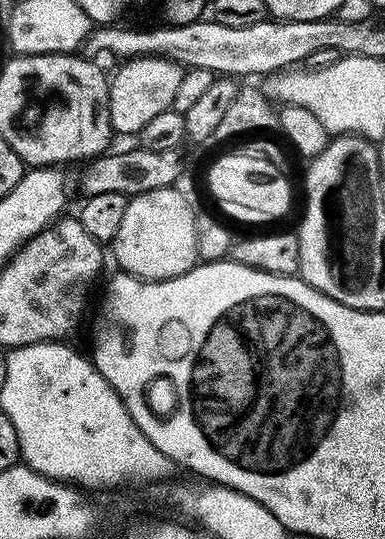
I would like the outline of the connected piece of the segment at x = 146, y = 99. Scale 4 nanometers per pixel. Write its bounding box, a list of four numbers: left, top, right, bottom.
[109,56,184,137]

